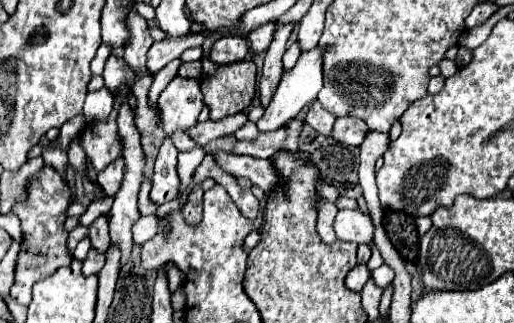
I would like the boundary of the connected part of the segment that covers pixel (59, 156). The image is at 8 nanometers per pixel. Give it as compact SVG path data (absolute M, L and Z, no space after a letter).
M43 149L41 153L45 165L55 167L65 177L65 163L67 163L67 151L65 149Z

